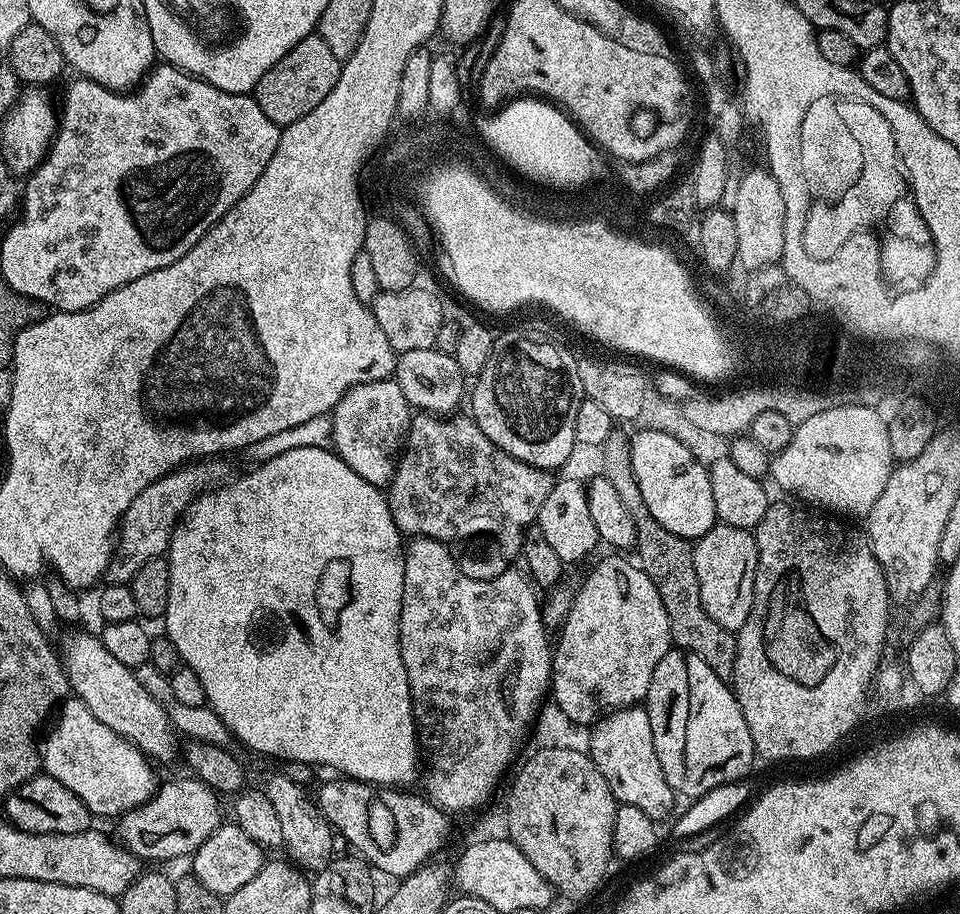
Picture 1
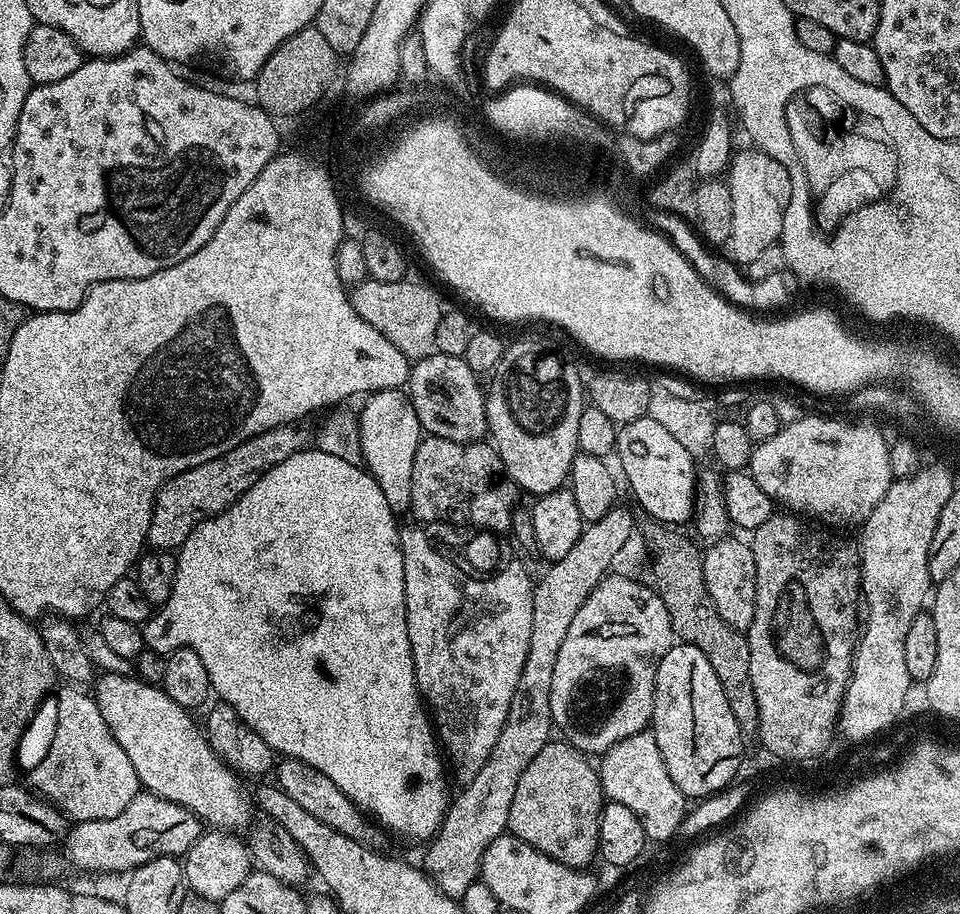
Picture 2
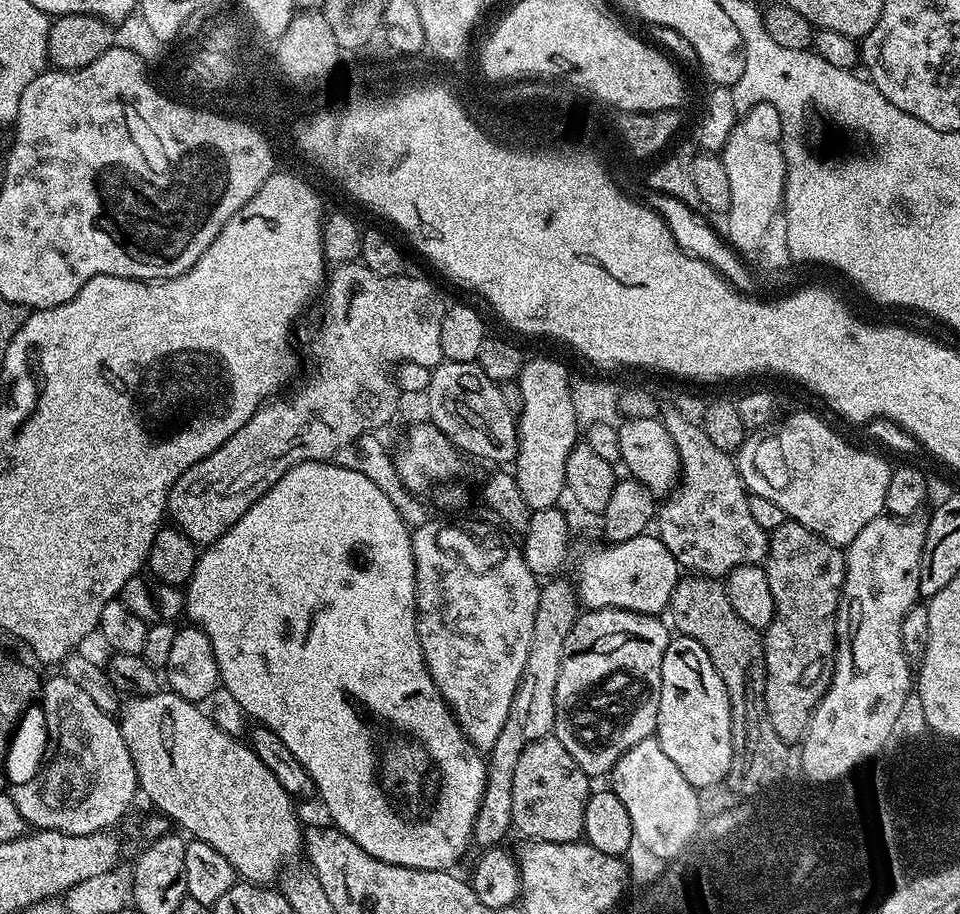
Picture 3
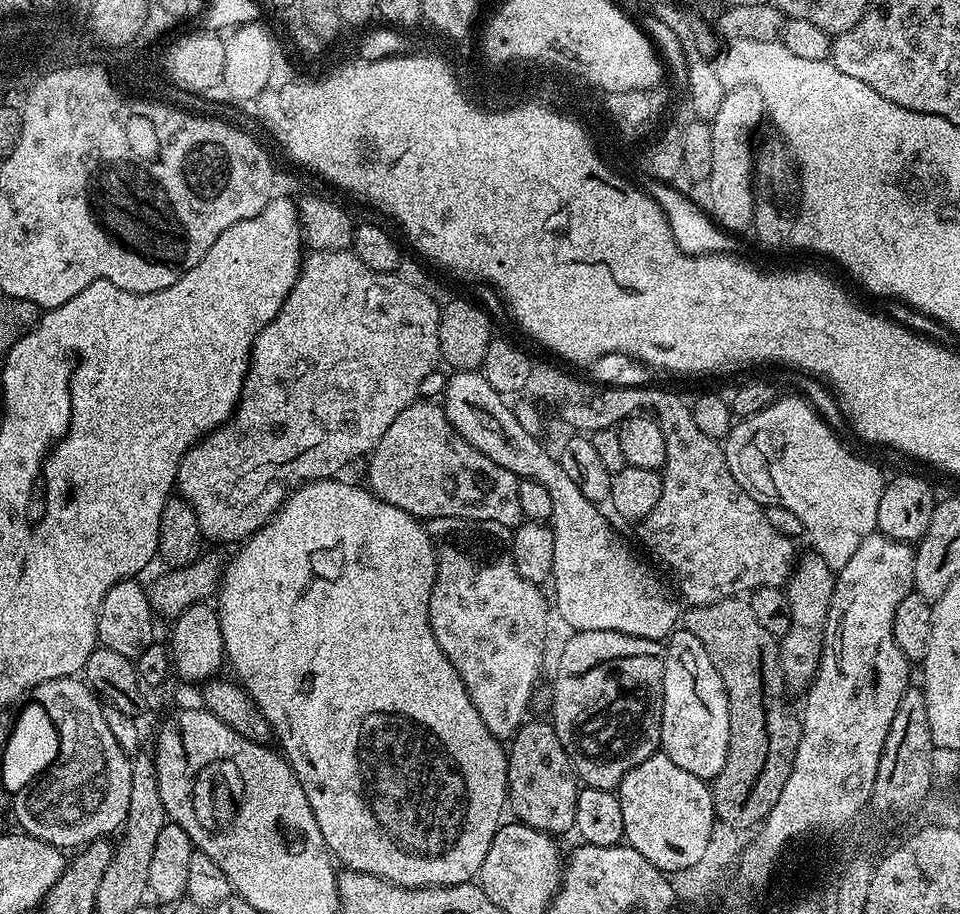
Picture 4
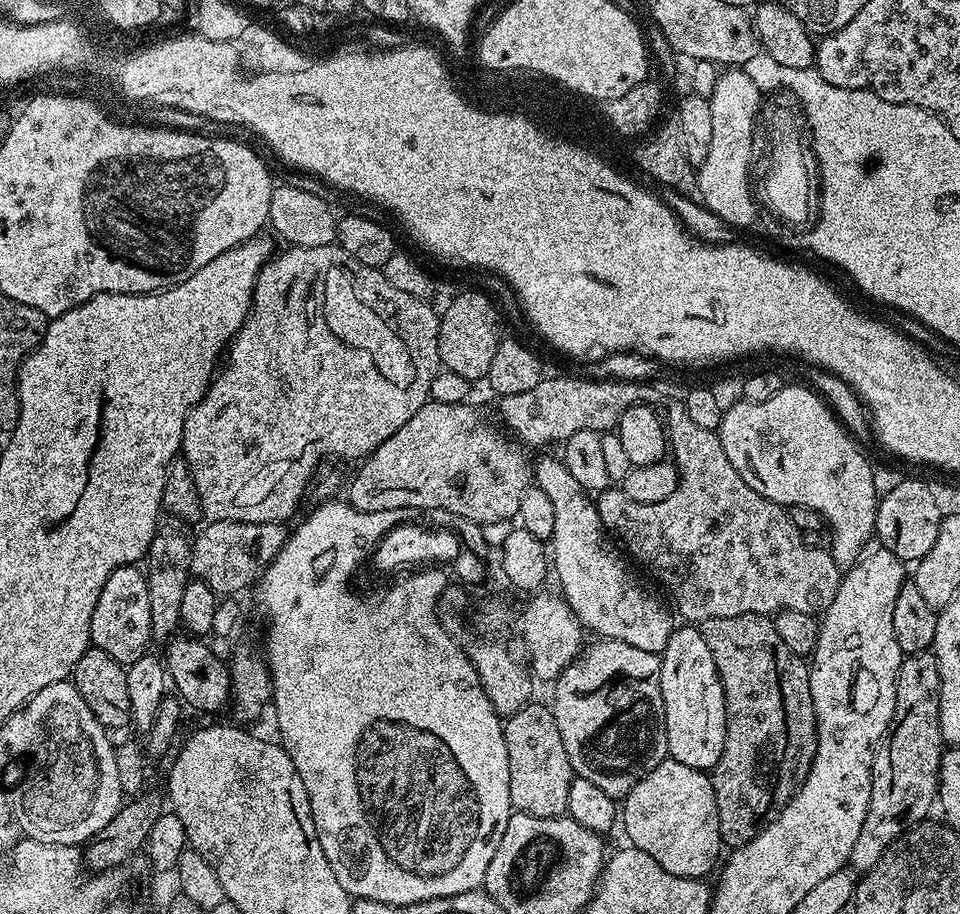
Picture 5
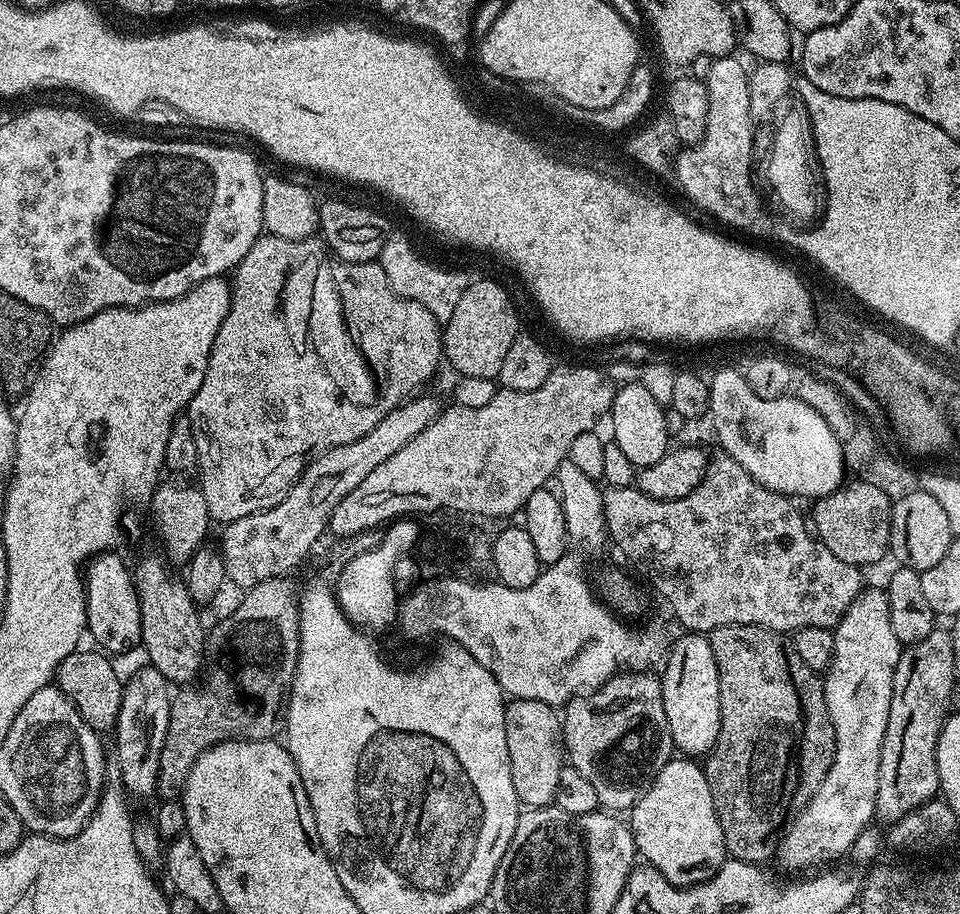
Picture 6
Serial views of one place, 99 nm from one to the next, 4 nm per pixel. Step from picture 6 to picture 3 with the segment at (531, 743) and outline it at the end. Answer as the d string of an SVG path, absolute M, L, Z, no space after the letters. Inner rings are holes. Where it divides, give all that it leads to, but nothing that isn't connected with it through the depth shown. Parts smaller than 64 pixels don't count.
M555 735L543 736L533 744L528 744L518 758L518 766L514 766L514 790L512 791L512 828L520 831L528 840L542 842L558 842L559 844L575 844L584 835L584 819L586 818L586 802L590 795L590 777L581 770L578 762L570 758L570 750L558 742Z

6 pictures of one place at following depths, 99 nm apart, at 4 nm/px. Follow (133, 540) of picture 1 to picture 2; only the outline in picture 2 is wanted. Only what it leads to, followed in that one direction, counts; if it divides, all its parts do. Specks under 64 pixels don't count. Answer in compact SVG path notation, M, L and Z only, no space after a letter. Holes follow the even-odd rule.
M285 426L258 434L214 458L194 466L172 480L167 480L156 493L156 505L152 511L152 521L148 531L147 547L152 550L179 550L186 538L203 522L226 510L240 497L262 474L266 474L278 462L286 462L295 452L301 451L310 436L300 426Z

